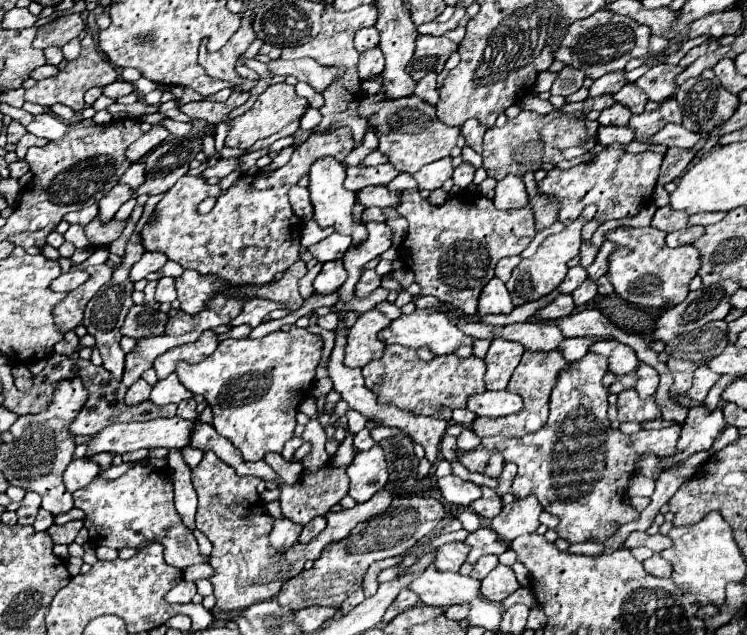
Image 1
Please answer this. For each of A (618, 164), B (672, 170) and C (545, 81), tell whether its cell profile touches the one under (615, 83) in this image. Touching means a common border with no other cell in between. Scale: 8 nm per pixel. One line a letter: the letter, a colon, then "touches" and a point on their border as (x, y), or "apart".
A: apart
B: apart
C: apart

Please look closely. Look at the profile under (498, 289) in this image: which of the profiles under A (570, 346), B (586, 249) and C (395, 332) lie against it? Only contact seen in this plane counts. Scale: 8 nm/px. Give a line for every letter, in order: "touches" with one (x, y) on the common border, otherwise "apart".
A: apart
B: apart
C: apart

